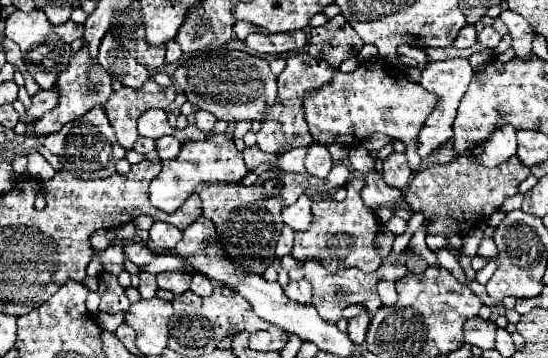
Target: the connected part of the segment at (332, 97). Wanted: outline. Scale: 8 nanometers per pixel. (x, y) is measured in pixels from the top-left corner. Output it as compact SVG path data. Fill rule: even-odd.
M381 59L361 63L353 73L335 71L335 81L327 83L327 87L321 87L319 91L313 91L305 99L305 119L309 123L309 131L315 139L315 143L353 143L363 137L369 137L371 131L385 133L393 139L399 139L405 143L409 167L413 171L419 171L419 155L415 151L415 139L427 119L427 115L433 111L439 97L435 93L429 93L421 87L421 83L413 83L407 79L407 75L397 69L395 65L389 65Z

